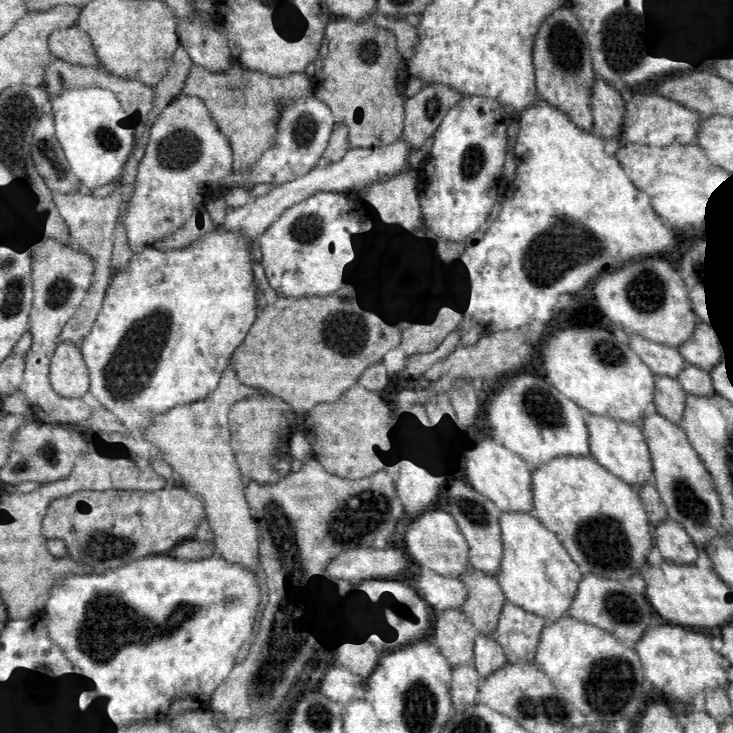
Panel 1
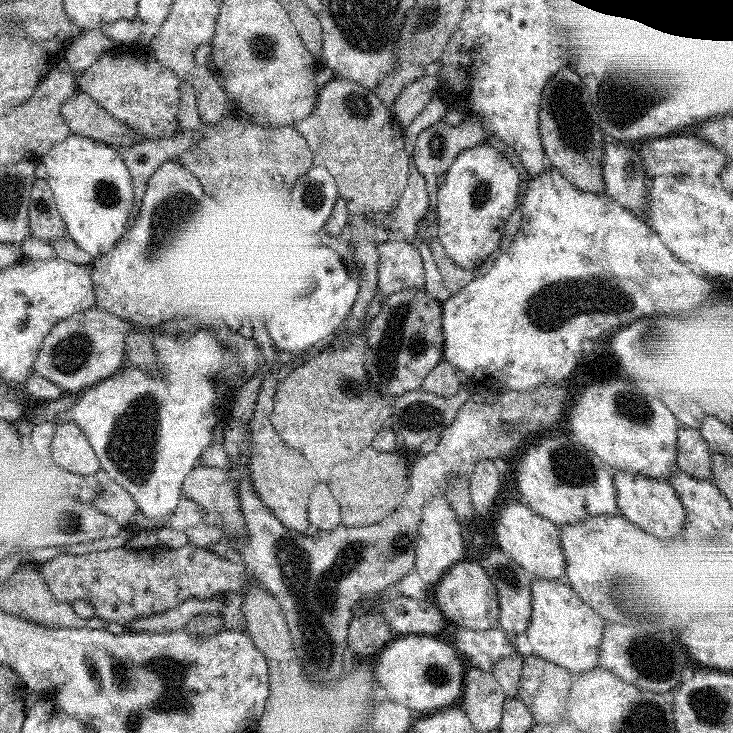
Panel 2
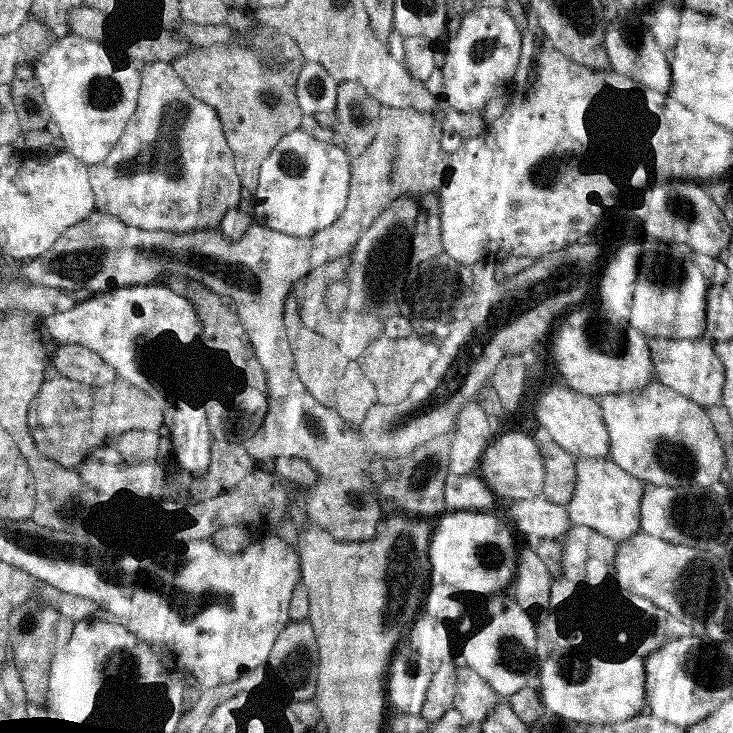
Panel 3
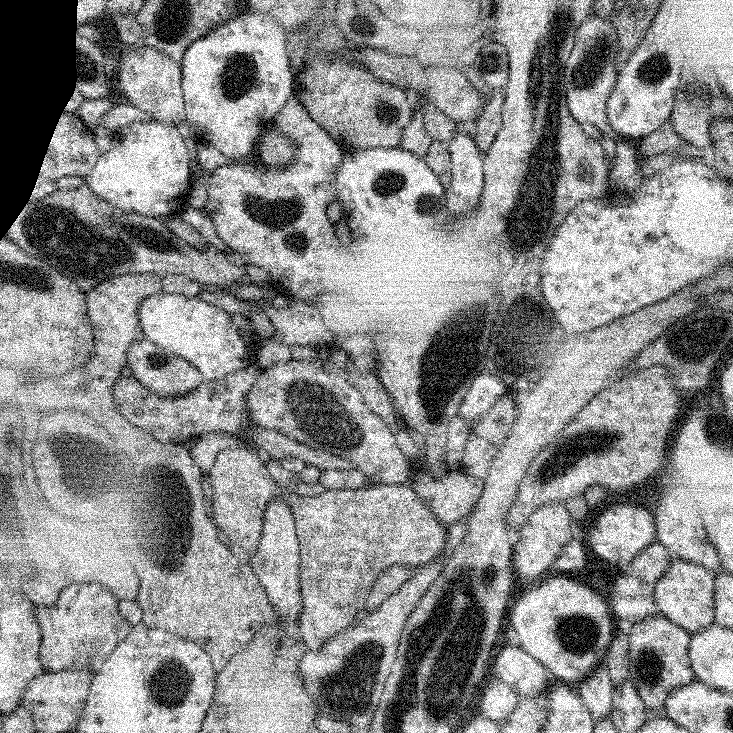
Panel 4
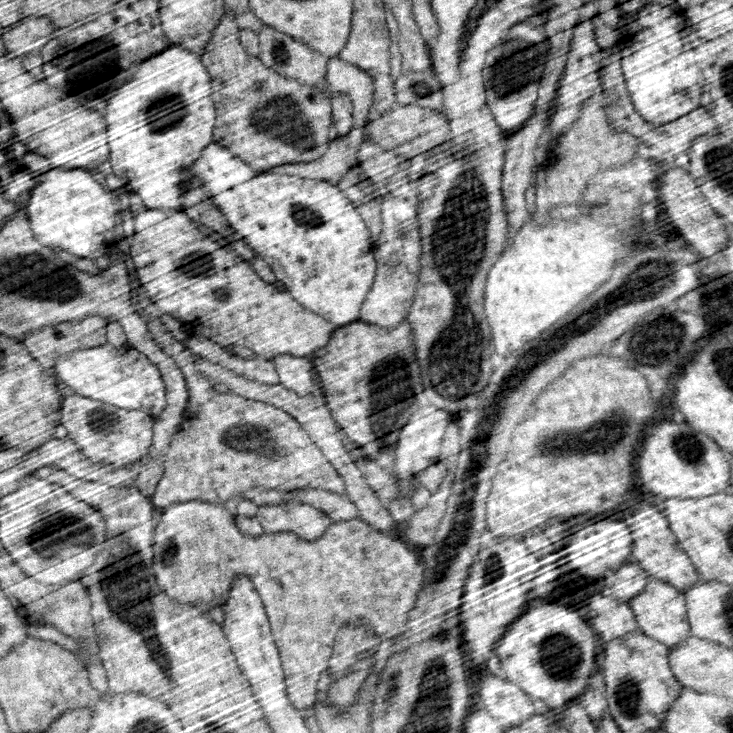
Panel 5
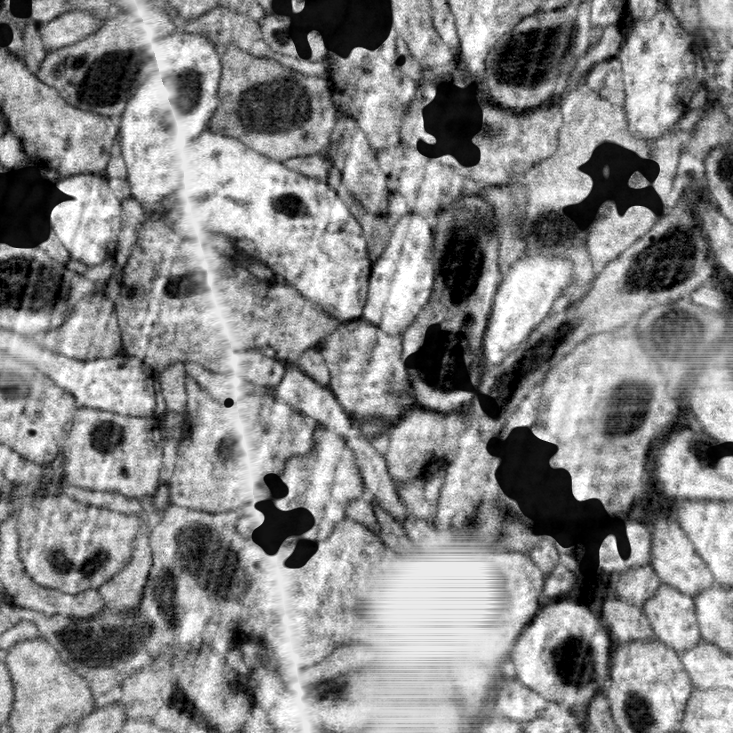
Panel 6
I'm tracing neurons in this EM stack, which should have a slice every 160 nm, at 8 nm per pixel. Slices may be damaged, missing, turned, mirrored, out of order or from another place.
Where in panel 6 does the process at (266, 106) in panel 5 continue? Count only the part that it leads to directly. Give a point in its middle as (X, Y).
(284, 114)

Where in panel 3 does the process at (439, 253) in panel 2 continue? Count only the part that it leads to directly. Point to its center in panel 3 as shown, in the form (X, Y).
(327, 15)

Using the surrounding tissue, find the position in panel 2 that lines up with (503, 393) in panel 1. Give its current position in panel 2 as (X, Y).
(511, 437)

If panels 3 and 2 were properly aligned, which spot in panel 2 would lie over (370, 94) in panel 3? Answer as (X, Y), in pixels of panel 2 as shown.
(377, 218)

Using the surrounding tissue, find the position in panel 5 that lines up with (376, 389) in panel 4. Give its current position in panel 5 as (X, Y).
(319, 420)

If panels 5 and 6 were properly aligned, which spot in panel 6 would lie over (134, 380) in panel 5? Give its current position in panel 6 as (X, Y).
(136, 389)

